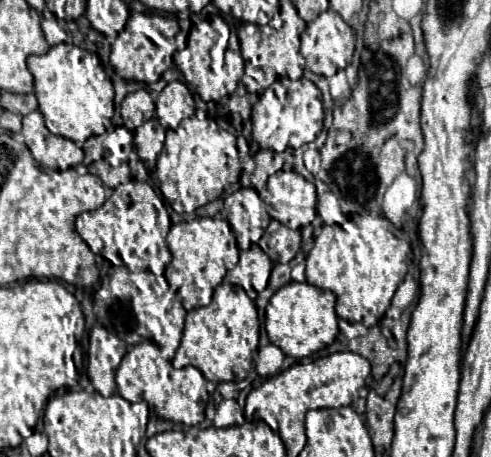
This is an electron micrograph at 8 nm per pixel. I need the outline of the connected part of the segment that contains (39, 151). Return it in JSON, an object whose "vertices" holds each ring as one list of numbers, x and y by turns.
{"vertices":[[36,110,22,118,22,138,30,148,32,156,44,170,64,171,76,168,84,159,84,152,78,144,68,138,52,134,44,126,44,116]]}

